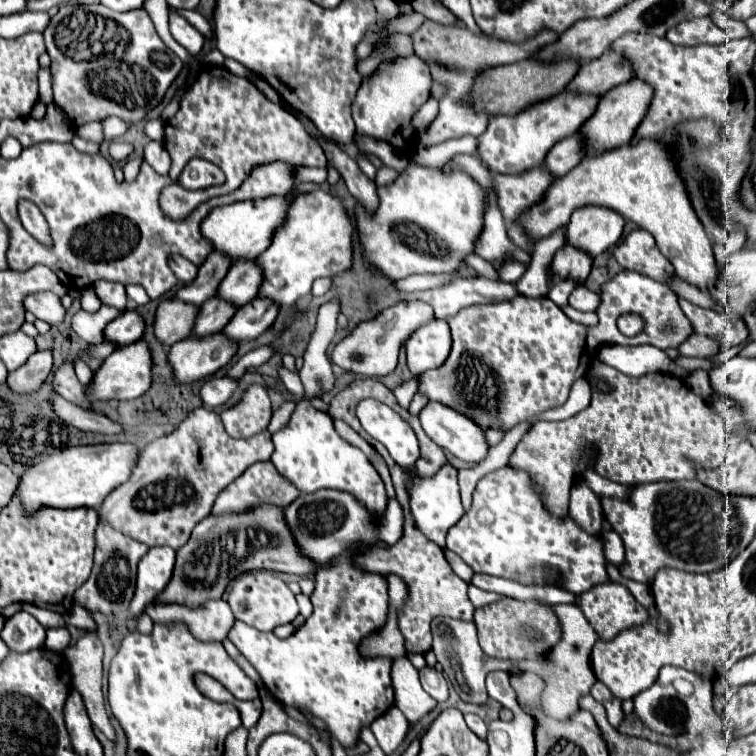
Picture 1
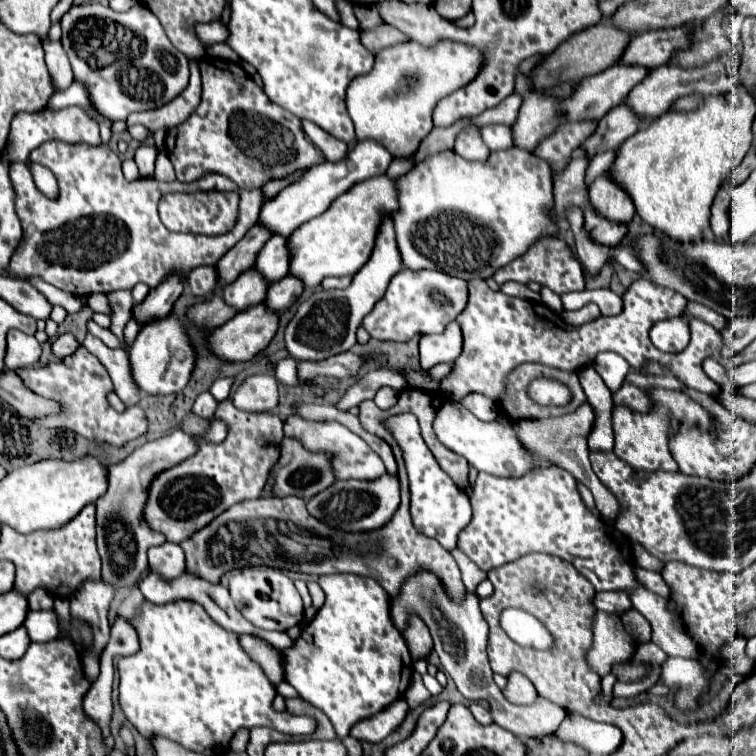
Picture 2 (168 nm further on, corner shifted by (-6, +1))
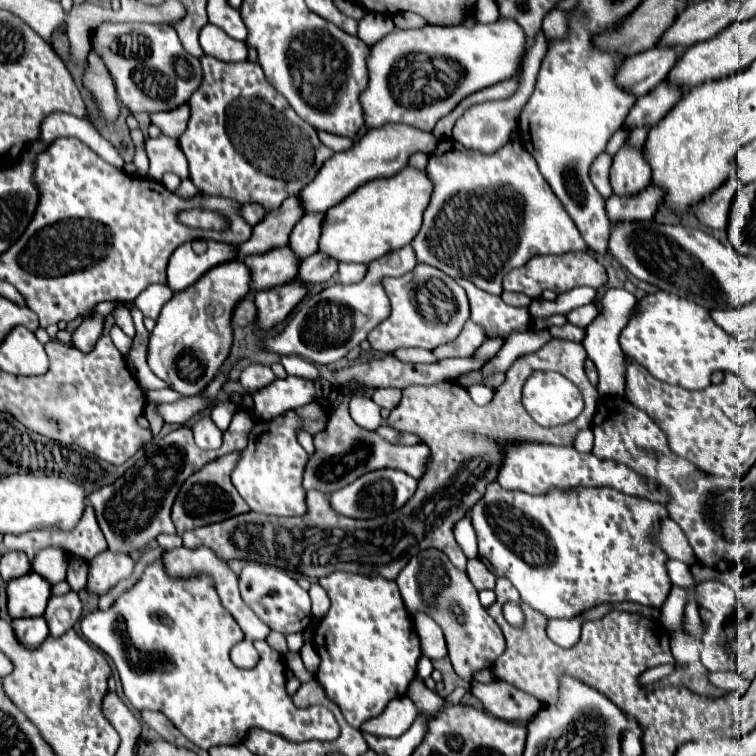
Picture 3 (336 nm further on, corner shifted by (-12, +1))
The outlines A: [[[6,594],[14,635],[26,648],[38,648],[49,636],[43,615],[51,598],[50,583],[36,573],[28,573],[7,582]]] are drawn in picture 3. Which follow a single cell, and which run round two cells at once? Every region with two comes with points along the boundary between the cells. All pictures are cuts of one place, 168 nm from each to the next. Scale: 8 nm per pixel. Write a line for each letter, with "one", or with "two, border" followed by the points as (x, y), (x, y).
A: two, border (42, 616), (26, 616), (13, 620)

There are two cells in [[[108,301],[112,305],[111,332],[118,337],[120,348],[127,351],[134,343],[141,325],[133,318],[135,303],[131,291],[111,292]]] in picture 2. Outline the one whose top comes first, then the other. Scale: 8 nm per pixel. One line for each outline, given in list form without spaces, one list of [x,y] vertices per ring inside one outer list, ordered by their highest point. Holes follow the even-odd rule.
[[[131,291],[111,292],[108,295],[108,301],[112,305],[113,313],[111,315],[111,332],[118,337],[120,348],[127,351],[124,341],[124,329],[128,321],[133,318],[135,303]]]
[[[131,318],[126,324],[126,328],[124,329],[124,341],[126,342],[127,349],[129,349],[134,343],[134,340],[137,338],[138,333],[140,333],[141,325],[135,320],[135,318]]]

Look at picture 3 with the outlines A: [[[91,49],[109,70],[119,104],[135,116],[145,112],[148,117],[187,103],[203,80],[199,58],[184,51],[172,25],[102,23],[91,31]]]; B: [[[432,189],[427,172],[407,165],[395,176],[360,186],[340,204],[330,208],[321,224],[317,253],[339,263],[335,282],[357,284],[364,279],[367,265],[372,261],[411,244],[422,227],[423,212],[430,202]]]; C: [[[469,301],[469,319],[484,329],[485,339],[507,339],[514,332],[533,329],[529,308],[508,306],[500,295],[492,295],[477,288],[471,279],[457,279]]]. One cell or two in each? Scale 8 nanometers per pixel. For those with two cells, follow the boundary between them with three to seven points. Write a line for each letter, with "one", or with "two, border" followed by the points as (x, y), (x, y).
A: one
B: two, border (339, 263), (353, 263), (367, 264)
C: one

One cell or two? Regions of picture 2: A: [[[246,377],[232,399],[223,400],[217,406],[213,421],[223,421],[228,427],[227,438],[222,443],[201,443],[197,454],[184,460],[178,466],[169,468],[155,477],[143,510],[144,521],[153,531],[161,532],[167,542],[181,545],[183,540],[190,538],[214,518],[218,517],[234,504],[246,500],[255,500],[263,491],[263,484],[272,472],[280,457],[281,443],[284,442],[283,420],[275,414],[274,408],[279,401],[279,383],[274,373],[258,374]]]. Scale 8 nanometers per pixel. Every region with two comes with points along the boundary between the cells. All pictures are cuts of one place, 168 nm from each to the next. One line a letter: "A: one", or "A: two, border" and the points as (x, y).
A: two, border (232, 399), (233, 403), (240, 409), (272, 411)

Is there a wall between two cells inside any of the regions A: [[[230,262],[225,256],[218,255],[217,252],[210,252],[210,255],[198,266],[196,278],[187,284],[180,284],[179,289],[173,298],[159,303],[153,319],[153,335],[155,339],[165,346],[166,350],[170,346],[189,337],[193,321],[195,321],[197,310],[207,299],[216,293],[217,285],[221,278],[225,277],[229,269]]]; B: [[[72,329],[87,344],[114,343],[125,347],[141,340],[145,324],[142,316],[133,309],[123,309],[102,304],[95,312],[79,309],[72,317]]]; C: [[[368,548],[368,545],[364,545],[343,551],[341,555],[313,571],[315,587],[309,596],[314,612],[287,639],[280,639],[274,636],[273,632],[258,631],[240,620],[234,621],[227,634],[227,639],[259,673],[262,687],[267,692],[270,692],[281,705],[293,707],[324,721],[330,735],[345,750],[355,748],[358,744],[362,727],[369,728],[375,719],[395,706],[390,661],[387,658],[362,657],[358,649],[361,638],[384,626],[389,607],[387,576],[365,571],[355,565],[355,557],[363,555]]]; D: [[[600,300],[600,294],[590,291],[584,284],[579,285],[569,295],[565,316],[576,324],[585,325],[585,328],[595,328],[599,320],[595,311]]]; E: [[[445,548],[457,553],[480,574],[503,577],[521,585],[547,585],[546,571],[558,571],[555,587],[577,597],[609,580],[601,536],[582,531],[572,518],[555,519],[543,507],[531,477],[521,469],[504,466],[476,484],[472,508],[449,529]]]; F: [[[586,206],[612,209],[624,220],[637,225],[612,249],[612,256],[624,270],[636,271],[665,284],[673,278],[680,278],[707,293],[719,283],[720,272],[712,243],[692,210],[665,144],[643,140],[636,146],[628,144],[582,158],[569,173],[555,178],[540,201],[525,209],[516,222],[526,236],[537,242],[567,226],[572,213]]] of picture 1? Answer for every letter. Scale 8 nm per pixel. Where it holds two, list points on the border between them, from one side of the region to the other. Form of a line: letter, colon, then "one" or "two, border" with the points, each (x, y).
A: two, border (173, 298), (175, 297), (199, 307)
B: two, border (122, 311), (104, 326), (102, 332), (103, 340)
C: one
D: two, border (569, 305), (583, 311), (594, 312)
E: one
F: two, border (637, 228), (644, 228), (651, 234), (657, 248), (672, 265), (677, 277)

